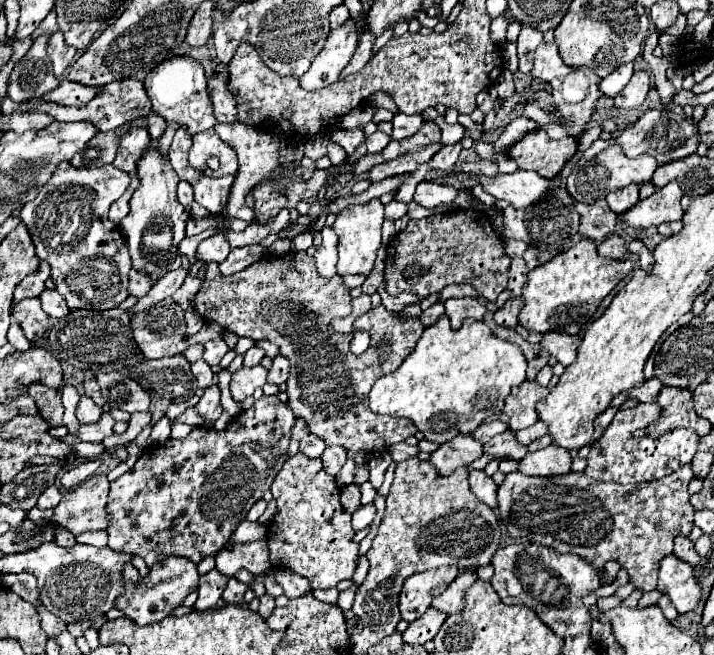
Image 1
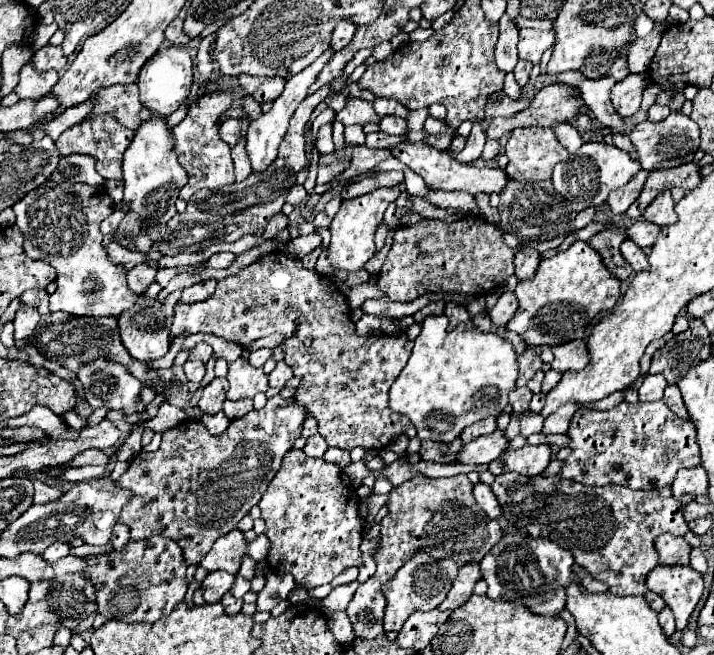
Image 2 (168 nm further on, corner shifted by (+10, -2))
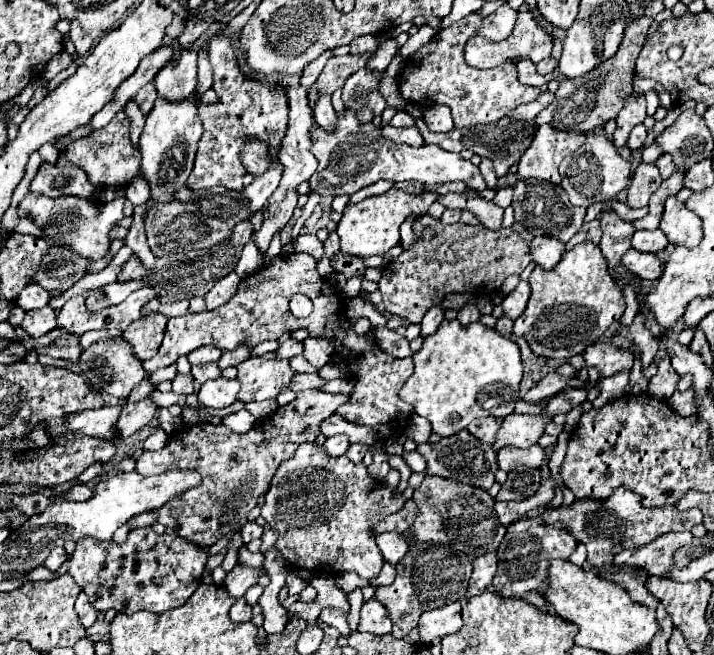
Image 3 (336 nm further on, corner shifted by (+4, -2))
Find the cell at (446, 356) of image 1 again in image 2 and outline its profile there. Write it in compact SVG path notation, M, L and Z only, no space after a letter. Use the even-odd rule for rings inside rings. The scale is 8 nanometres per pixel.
M426 317L420 337L414 341L412 355L390 389L390 409L406 415L418 431L422 441L450 443L460 435L464 427L484 417L500 415L508 405L508 393L516 387L518 361L512 343L496 333L484 333L472 325L472 321L448 331L448 317Z

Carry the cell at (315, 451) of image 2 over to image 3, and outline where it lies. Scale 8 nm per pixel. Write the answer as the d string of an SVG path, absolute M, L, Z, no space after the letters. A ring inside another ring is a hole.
M338 435L338 437L328 437L326 439L326 443L322 445L322 449L326 451L326 455L328 457L340 457L340 455L344 455L344 451L348 449L348 439L346 439L346 435Z

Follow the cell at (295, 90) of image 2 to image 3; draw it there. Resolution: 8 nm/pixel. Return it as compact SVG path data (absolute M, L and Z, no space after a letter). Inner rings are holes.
M268 145L268 155L270 155L268 169L262 175L258 175L248 187L244 187L244 195L250 199L252 213L260 211L266 205L268 197L276 191L276 187L280 183L284 167L278 159L278 153L280 153L280 145Z

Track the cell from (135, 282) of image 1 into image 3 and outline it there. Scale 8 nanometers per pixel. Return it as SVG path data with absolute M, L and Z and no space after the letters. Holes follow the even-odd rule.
M144 205L134 209L134 223L130 227L128 237L124 239L124 243L134 251L134 255L140 259L140 263L146 263L146 267L154 267L156 265L156 257L150 251L148 243L146 243L146 233L144 233Z

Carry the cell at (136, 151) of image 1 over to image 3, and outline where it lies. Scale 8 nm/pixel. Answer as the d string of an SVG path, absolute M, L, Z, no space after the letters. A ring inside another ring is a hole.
M120 111L106 127L90 133L88 137L72 141L64 151L60 151L58 163L64 163L66 159L72 165L80 165L94 185L128 185L138 175L138 149L130 141L128 127L130 119L126 119L126 115Z

